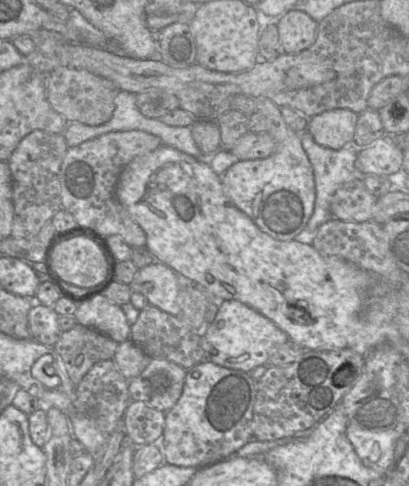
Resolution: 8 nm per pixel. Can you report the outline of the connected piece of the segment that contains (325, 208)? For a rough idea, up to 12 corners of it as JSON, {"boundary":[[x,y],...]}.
{"boundary":[[300,136],[313,168],[315,204],[294,240],[313,245],[318,228],[334,218],[330,201],[344,183],[360,178],[359,147],[333,150]]}

